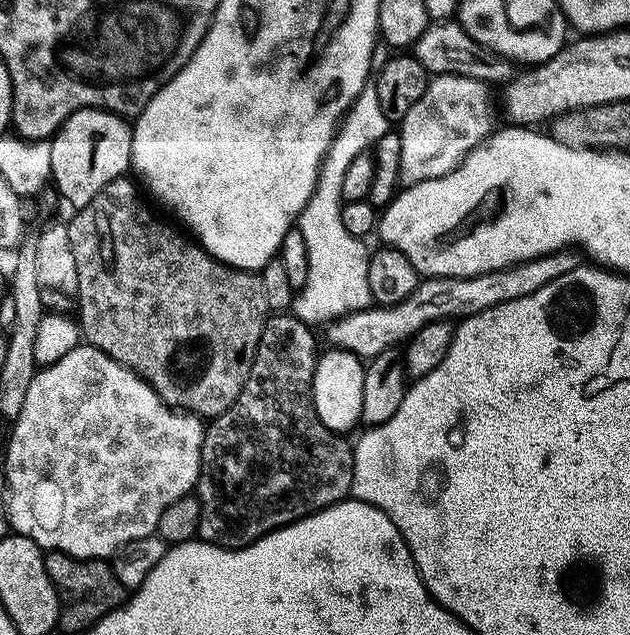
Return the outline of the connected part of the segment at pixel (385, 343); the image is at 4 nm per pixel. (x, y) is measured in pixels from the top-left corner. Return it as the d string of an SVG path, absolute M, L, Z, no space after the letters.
M564 249L554 255L543 256L542 259L530 263L516 265L502 271L475 276L472 279L456 279L446 277L427 277L421 281L414 294L396 307L375 307L354 315L344 316L332 321L325 327L326 338L331 347L339 351L353 353L363 360L373 360L382 353L397 349L411 341L421 331L433 323L465 320L486 310L514 302L519 298L527 298L530 294L542 290L543 286L573 273L583 267L583 255L575 249Z

